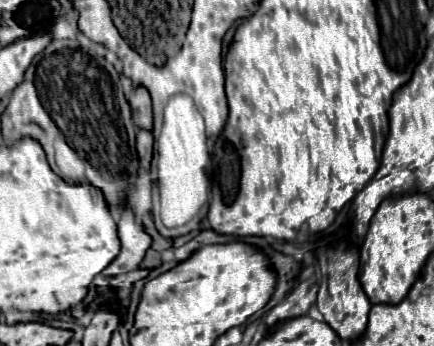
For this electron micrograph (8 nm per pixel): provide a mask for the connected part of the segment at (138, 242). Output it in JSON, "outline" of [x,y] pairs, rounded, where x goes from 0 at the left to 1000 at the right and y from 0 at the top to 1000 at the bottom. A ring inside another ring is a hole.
{"outline":[[[302,604],[279,610],[274,691],[279,691],[279,731],[256,754],[251,772],[242,772],[242,783],[233,789],[237,801],[311,783],[329,754],[334,725],[348,714],[348,685],[329,668],[329,650],[311,645]]]}

